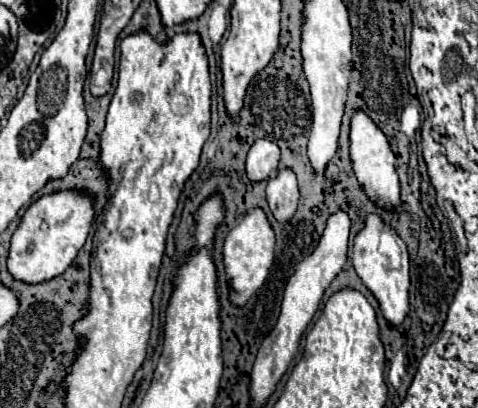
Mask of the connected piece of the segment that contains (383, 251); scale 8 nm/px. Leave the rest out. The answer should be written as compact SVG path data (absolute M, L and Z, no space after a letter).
M369 214L365 228L355 236L355 272L363 280L363 284L373 292L383 312L383 318L391 326L399 326L409 312L409 254L405 242L395 234L391 226L387 226L377 214Z

